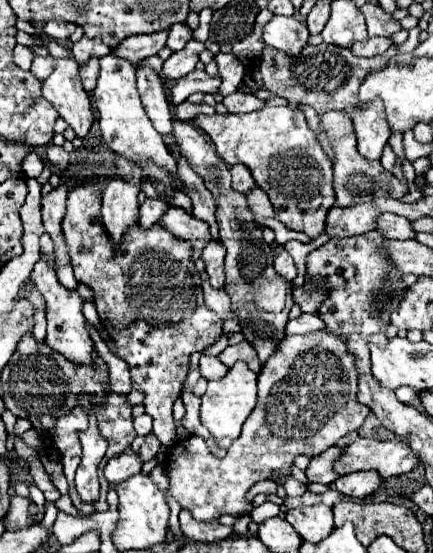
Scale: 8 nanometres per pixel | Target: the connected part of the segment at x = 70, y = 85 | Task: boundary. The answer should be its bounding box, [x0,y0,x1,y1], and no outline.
[43,58,95,138]

